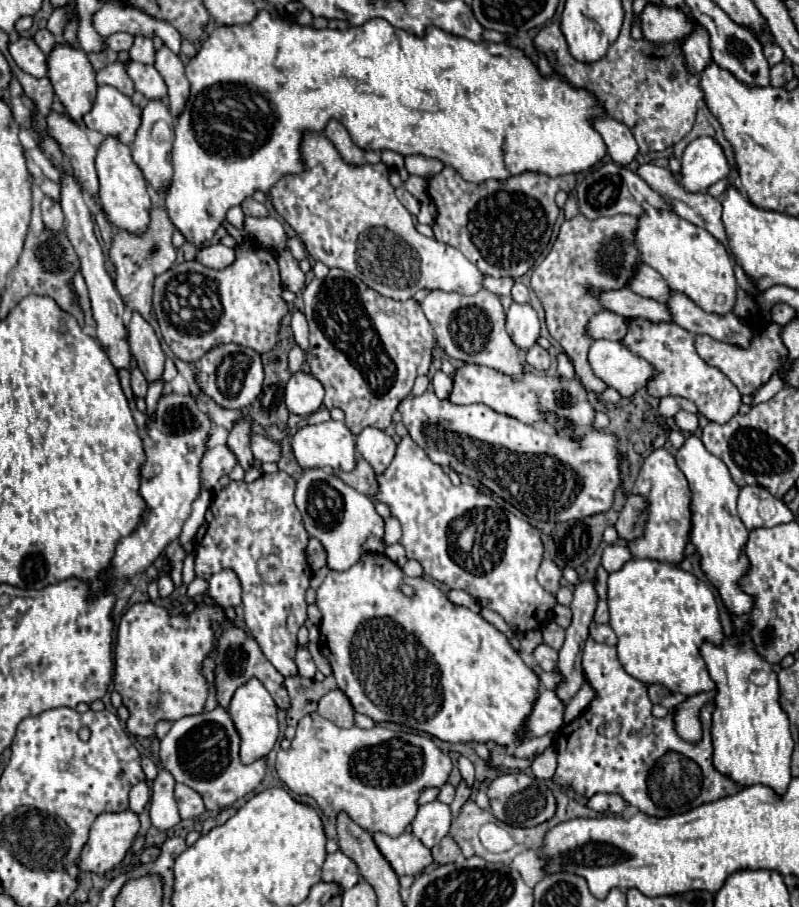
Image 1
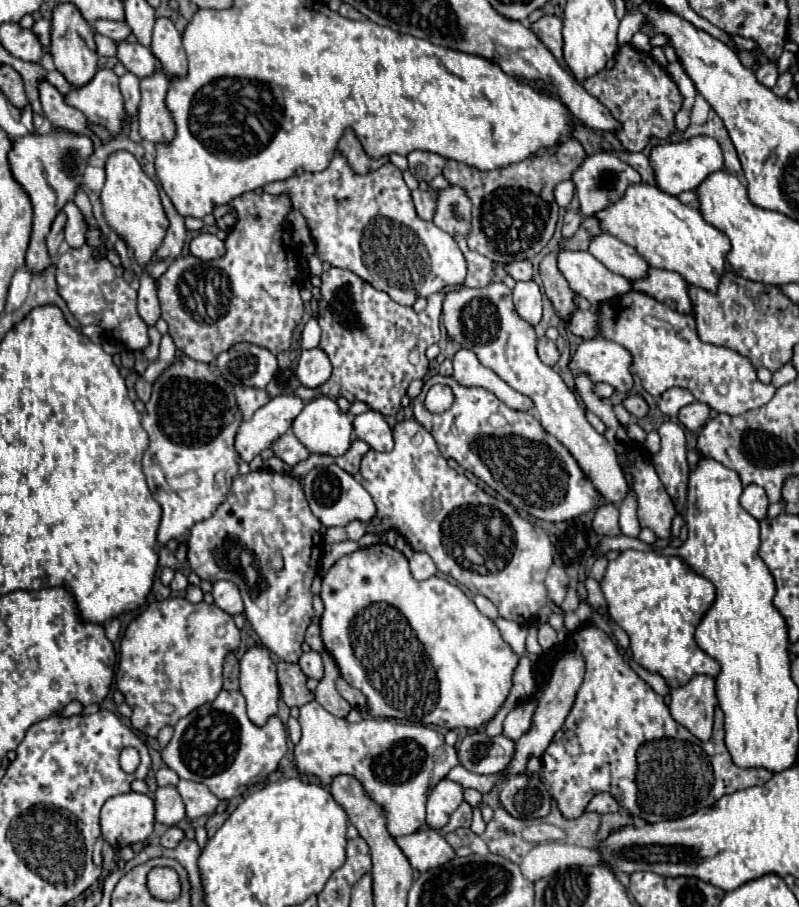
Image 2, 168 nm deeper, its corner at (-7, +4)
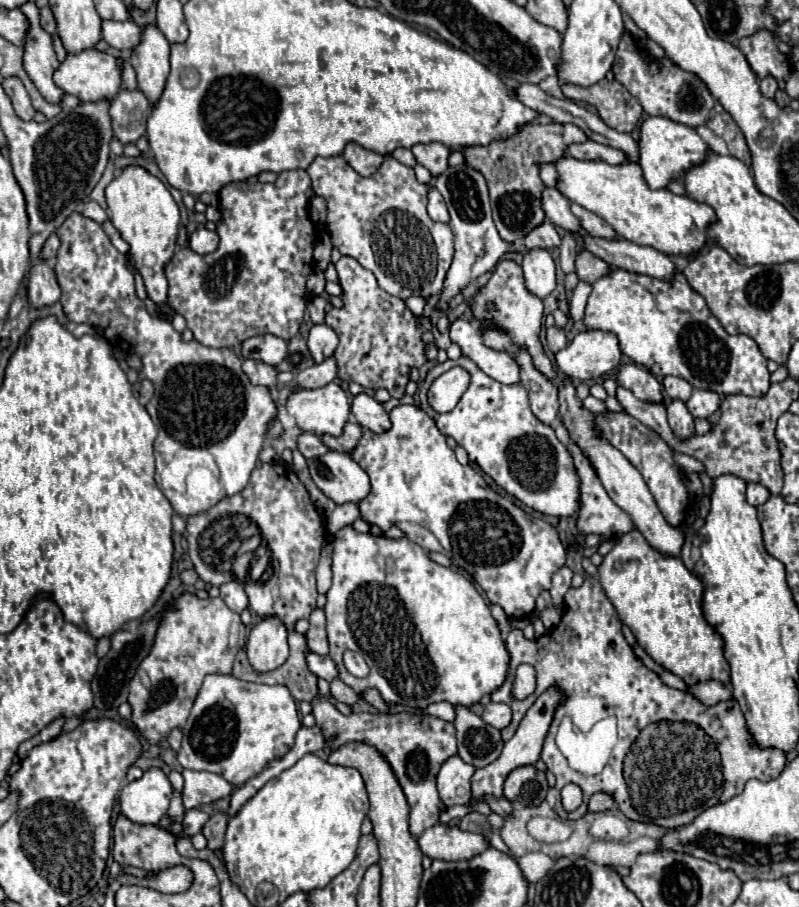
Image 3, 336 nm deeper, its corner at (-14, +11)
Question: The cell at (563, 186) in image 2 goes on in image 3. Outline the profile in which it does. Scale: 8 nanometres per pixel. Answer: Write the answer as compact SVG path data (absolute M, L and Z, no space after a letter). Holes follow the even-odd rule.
M542 164L540 166L540 178L544 180L546 186L550 188L556 188L558 182L560 182L560 176L558 176L558 170L554 164Z

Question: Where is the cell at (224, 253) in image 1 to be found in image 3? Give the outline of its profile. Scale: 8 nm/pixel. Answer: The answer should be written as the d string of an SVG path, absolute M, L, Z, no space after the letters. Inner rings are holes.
M198 228L188 240L188 246L198 254L210 254L218 248L218 244L220 244L218 234L208 228Z

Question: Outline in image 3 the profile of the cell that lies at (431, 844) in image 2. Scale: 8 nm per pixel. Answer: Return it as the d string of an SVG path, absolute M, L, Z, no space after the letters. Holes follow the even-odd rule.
M436 824L420 834L418 846L422 854L432 860L464 860L488 848L482 834L462 832L460 828L450 828L444 824Z

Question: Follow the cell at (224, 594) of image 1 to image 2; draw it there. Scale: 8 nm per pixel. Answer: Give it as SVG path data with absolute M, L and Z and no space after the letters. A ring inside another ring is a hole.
M215 581L213 583L213 599L215 599L215 605L221 607L229 615L243 613L241 593L239 593L237 585L231 581Z

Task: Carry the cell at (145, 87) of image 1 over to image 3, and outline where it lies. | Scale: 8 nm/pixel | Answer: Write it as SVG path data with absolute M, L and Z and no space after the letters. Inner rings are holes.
M106 20L102 22L102 38L118 50L132 50L140 44L142 40L142 30L126 20L126 22L114 22L114 20Z

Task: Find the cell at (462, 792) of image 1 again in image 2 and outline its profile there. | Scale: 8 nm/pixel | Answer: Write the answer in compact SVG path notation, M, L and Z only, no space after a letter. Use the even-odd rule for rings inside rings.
M461 803L457 807L457 811L451 815L449 823L441 829L441 835L451 833L451 831L455 831L459 827L469 827L469 825L471 825L471 807L469 807L469 803Z

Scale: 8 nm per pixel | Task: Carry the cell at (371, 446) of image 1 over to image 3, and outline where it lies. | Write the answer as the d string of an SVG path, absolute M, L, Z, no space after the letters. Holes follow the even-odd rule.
M358 394L352 400L350 412L352 412L354 420L362 428L368 428L368 430L372 430L376 434L382 434L382 432L386 432L392 426L390 424L390 418L388 418L388 412L384 410L384 406L380 402L376 402L368 394Z

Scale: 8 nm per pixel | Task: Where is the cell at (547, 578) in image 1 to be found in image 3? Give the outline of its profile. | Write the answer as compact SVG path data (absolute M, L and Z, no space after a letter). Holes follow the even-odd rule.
M562 566L554 576L552 576L552 600L556 606L564 604L564 594L572 588L572 570L568 566Z

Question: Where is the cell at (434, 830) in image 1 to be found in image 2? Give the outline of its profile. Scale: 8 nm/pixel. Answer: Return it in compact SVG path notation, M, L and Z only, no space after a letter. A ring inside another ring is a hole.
M441 779L427 801L427 825L439 831L459 803L463 803L463 787L457 781Z

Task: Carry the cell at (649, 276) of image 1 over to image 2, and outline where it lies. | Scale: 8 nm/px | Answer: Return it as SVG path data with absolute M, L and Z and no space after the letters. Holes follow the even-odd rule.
M609 233L595 235L589 243L589 253L599 259L607 269L623 275L625 279L641 279L647 275L649 265L633 251L633 247L621 243Z

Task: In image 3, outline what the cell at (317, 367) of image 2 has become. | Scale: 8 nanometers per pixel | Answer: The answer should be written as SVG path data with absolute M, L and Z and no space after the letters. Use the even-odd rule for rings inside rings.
M326 324L312 326L310 336L308 336L308 350L316 364L330 358L334 354L336 346L338 346L338 336L332 332L332 328L328 328Z

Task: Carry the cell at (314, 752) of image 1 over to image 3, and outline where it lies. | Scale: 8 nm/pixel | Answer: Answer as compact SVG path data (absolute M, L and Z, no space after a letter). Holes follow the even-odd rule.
M318 694L312 702L312 714L316 718L316 726L322 730L328 746L324 748L326 754L338 750L348 742L362 742L376 748L386 762L390 764L392 772L396 774L408 804L410 804L410 834L420 836L428 828L438 822L440 810L444 808L438 792L436 792L436 774L440 766L458 754L456 750L456 728L450 722L444 722L436 716L428 714L410 714L410 712L360 712L344 716L336 710L336 706L322 694Z

